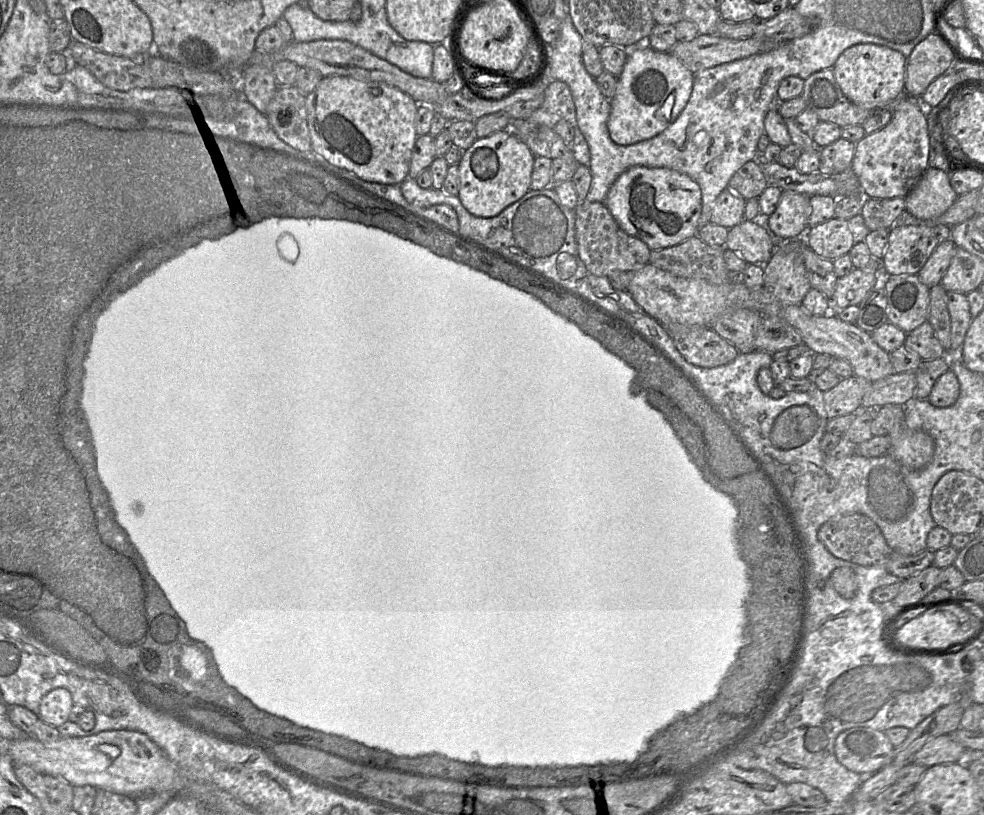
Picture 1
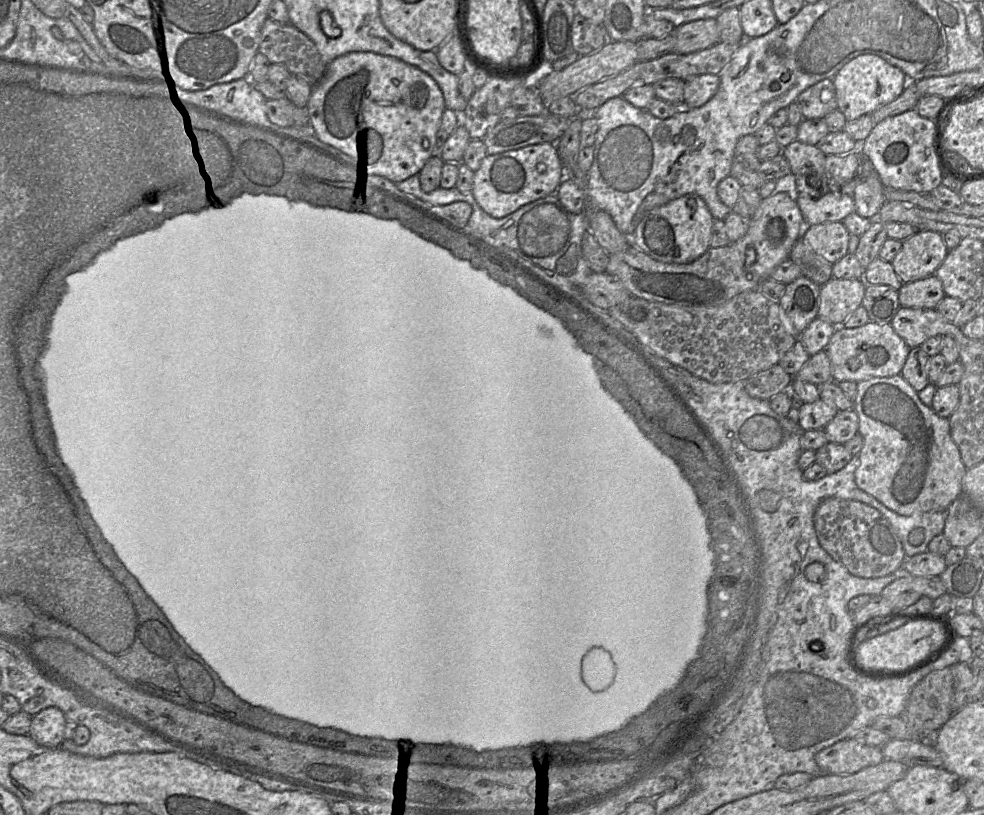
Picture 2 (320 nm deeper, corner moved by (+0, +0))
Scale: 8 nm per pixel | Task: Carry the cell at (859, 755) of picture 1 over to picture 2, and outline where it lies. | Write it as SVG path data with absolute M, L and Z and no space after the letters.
M854 738L838 741L815 755L822 773L827 774L853 774L884 759L881 747L864 744Z

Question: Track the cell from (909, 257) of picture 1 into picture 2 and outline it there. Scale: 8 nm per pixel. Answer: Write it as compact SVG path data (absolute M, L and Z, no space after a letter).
M917 231L902 241L902 247L891 264L905 284L934 274L947 253L941 233Z

